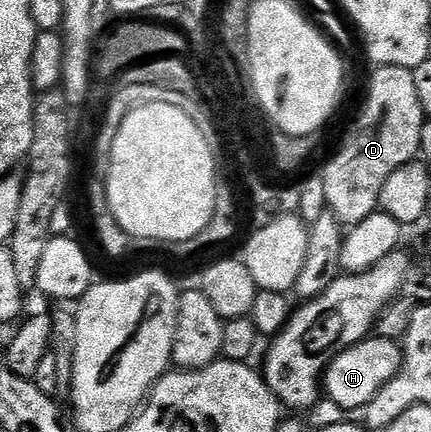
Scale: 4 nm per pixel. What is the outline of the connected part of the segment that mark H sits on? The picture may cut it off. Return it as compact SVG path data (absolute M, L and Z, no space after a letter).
M379 336L363 338L358 344L346 348L332 359L322 379L323 393L328 400L342 408L362 408L366 403L372 402L374 396L378 396L386 383L396 378L403 362L404 352L397 339Z

